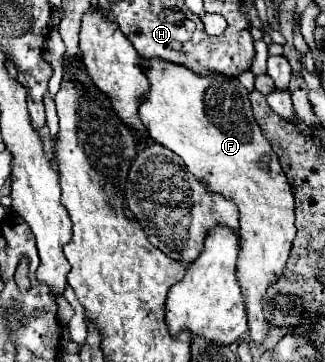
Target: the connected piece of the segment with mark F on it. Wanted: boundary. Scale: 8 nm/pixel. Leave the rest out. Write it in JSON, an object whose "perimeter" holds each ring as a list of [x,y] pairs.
{"perimeter":[[[146,59],[144,69],[150,89],[146,97],[140,99],[138,105],[138,117],[148,129],[148,135],[164,145],[166,149],[174,151],[182,157],[184,165],[190,169],[190,173],[204,181],[210,191],[220,193],[228,199],[232,199],[240,209],[240,233],[242,233],[242,253],[238,263],[238,279],[242,285],[242,291],[246,295],[246,311],[248,311],[248,327],[250,327],[250,339],[252,343],[260,345],[270,337],[270,321],[264,317],[264,297],[266,289],[270,289],[276,279],[282,277],[284,267],[288,263],[292,241],[296,237],[296,211],[294,211],[294,193],[292,187],[278,163],[276,153],[272,151],[270,143],[264,139],[260,127],[256,125],[252,103],[248,99],[250,91],[236,79],[236,77],[224,77],[224,73],[208,73],[208,75],[196,75],[186,65],[176,65],[172,61],[164,59]]]}

